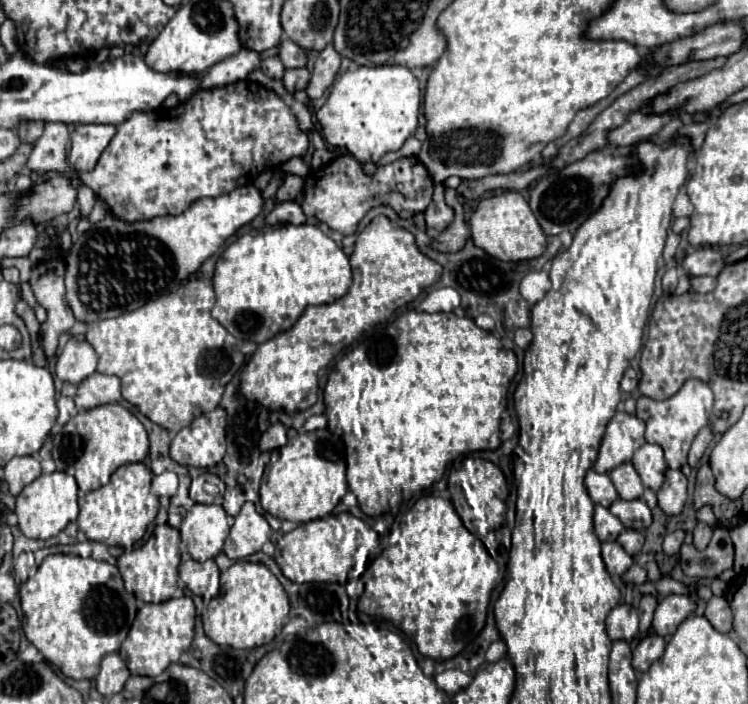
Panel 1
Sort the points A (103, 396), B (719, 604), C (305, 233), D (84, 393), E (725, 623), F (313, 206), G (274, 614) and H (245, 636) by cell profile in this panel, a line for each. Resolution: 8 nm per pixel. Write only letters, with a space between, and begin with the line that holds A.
A D
B E
C
F
G H

